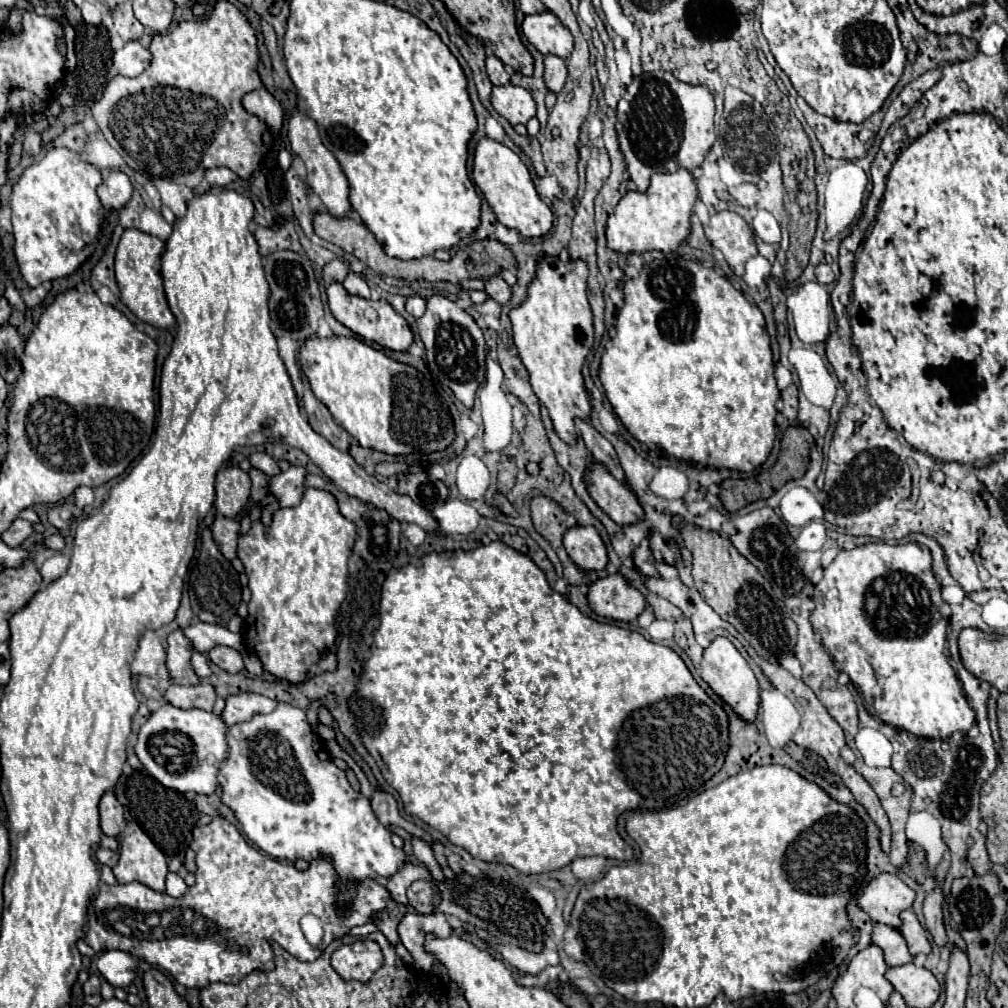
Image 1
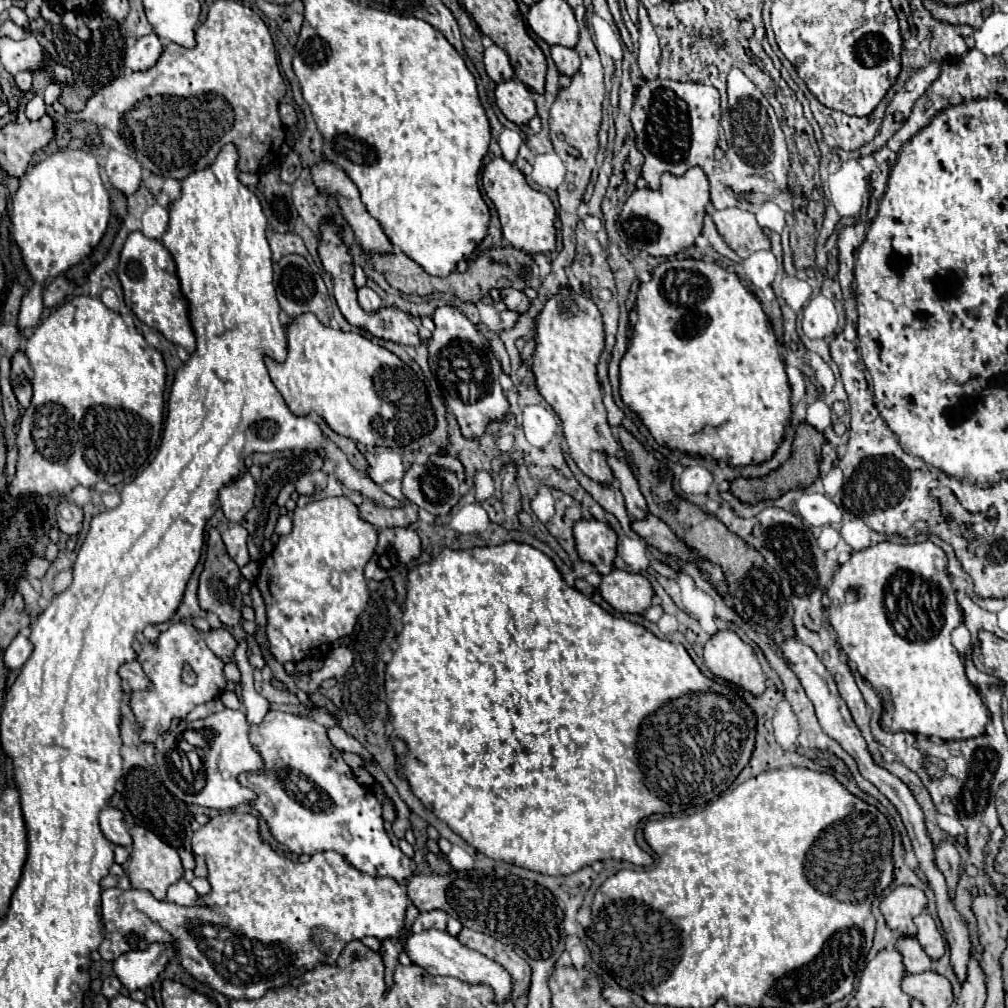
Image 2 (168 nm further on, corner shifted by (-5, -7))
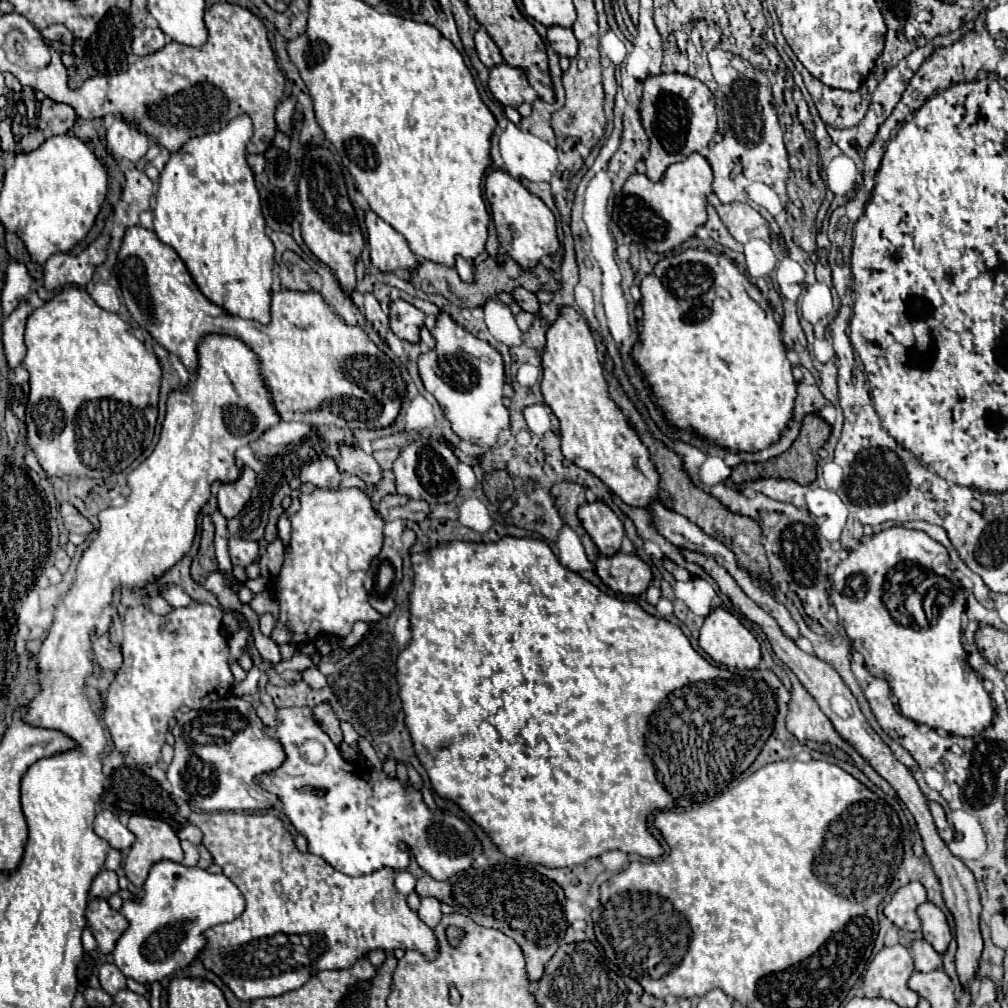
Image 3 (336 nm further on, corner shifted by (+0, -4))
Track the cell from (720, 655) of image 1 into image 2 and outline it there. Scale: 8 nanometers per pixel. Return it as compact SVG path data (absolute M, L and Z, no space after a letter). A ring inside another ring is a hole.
M718 630L704 646L704 662L714 676L736 682L752 694L764 692L764 672L756 652L734 630Z

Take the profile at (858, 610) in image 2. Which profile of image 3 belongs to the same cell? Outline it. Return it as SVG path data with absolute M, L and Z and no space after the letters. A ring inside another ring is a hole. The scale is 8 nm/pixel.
M891 527L849 551L829 581L833 591L841 595L841 599L833 599L833 605L841 617L847 637L853 641L853 649L863 655L865 667L873 677L885 679L889 683L891 693L897 697L899 713L931 729L943 729L961 737L975 737L991 725L993 703L989 693L983 689L981 677L967 665L967 653L961 645L961 615L965 611L965 593L949 565L951 561L945 547L933 541L927 533L905 527ZM925 579L929 581L925 589L927 609L923 609L925 621L919 621L907 609L907 589L911 583L911 593L919 591Z

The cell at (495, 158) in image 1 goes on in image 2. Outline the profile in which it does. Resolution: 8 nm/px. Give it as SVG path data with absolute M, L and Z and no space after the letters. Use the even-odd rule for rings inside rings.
M494 158L484 170L482 186L498 210L502 234L510 246L526 254L548 254L556 250L556 210L544 192L538 192L526 184L524 174L514 164L504 158Z

